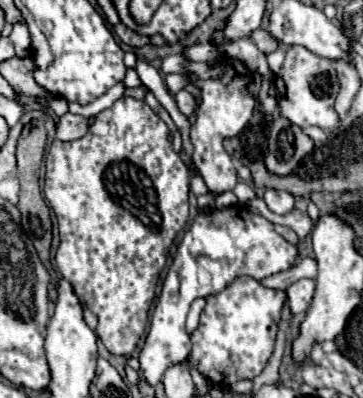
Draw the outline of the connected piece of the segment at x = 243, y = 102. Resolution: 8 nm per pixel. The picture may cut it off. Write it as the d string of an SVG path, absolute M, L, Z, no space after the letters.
M228 60L226 66L228 66L228 72L224 72L220 78L214 78L214 80L202 80L196 74L190 74L192 82L196 86L200 86L200 90L202 90L200 110L198 110L196 122L190 128L190 138L194 144L192 160L194 160L200 176L204 178L210 194L222 194L226 190L234 190L238 176L236 176L230 154L226 154L226 150L222 146L222 140L226 136L240 134L240 130L248 124L248 120L252 118L256 104L258 104L246 88L252 78L250 70L246 70L244 64L240 64L236 60Z

